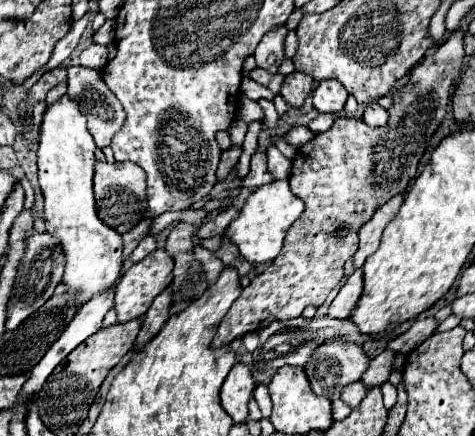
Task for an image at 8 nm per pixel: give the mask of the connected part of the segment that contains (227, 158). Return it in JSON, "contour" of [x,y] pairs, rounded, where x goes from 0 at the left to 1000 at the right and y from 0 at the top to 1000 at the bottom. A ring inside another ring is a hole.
{"contour":[[[484,337],[480,346],[467,346],[467,360],[463,360],[463,378],[459,378],[459,415],[472,415],[480,406],[480,397],[488,392],[488,383],[501,374],[501,360],[505,360],[505,337]]]}

